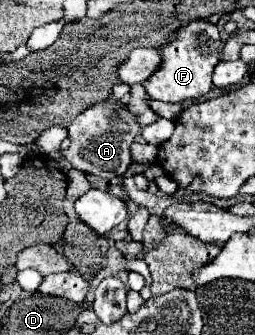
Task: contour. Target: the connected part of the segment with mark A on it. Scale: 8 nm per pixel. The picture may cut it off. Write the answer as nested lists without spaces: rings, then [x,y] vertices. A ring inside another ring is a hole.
[[[104,101],[104,103],[98,103],[96,107],[88,107],[70,123],[68,139],[72,143],[62,153],[78,171],[104,177],[104,179],[122,177],[132,163],[130,145],[134,143],[134,137],[140,129],[142,127],[136,123],[136,117],[122,103]]]

